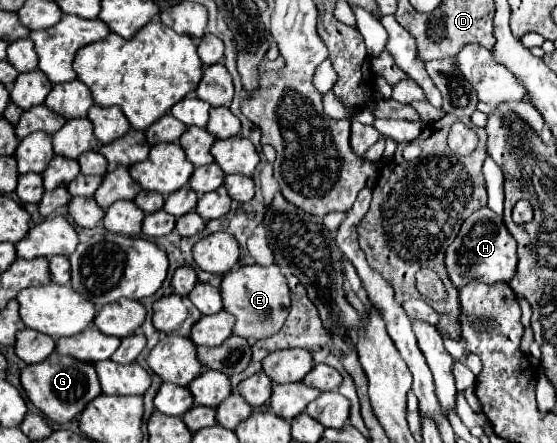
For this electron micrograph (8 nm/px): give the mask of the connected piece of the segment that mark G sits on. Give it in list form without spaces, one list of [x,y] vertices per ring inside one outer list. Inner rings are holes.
[[[57,352],[51,354],[49,360],[31,364],[21,372],[21,386],[25,388],[29,400],[53,422],[67,424],[83,412],[87,402],[101,394],[101,384],[97,380],[95,366],[89,362],[81,362],[69,356],[61,356]]]

